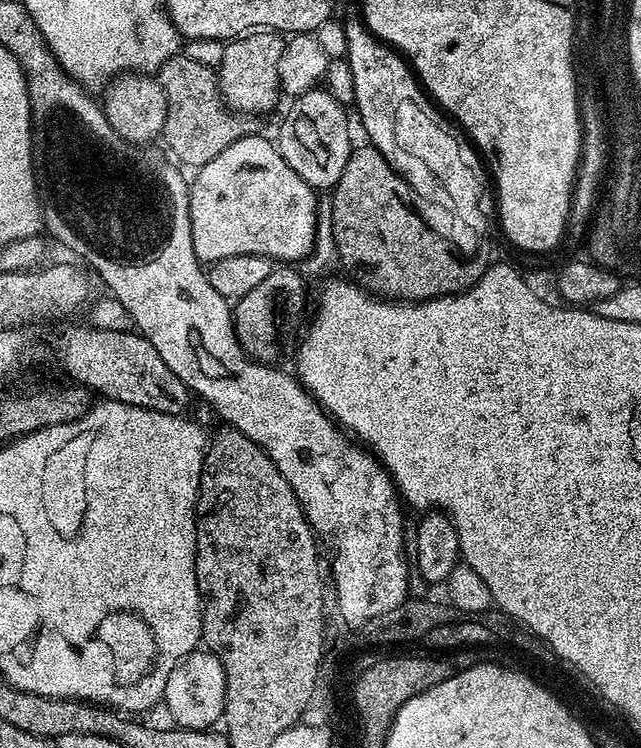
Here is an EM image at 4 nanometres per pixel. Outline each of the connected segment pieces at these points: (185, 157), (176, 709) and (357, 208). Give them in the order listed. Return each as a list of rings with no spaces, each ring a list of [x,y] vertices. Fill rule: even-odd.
[[[177,54],[160,67],[158,79],[166,94],[166,122],[162,140],[168,143],[169,150],[177,156],[175,159],[181,165],[189,164],[192,170],[200,168],[210,162],[210,158],[218,158],[226,146],[257,131],[255,115],[234,112],[225,104],[217,73],[210,65],[202,65]]]
[[[198,648],[169,669],[162,702],[177,727],[207,731],[223,719],[226,694],[225,667],[221,660],[207,649]]]
[[[367,142],[361,144],[361,148],[360,145],[353,147],[342,170],[342,178],[338,178],[335,188],[330,192],[334,242],[343,270],[353,272],[348,274],[373,293],[384,298],[395,298],[400,302],[419,302],[432,300],[435,296],[454,296],[466,288],[471,288],[485,268],[489,267],[490,259],[488,260],[487,254],[480,252],[469,260],[459,256],[448,245],[446,237],[439,236],[418,213],[411,212],[400,201],[396,192],[406,188],[404,177],[391,168],[377,148]]]

